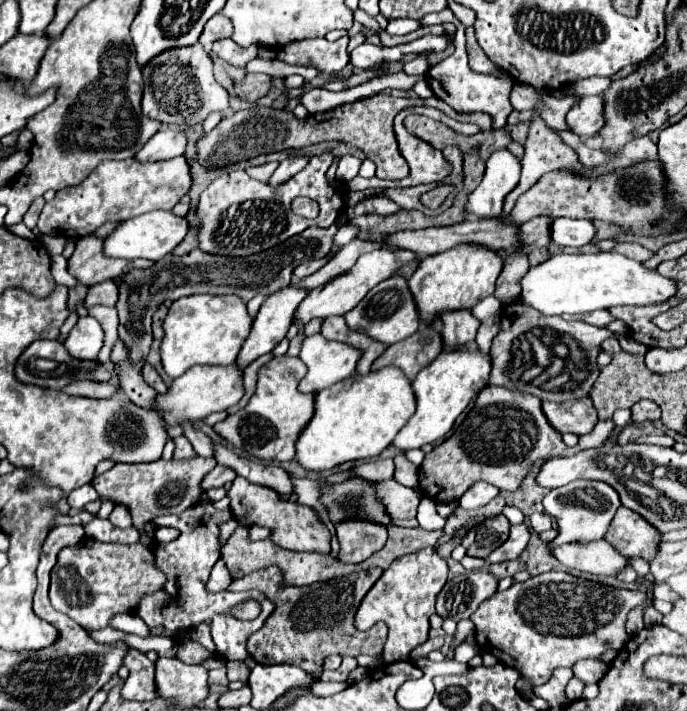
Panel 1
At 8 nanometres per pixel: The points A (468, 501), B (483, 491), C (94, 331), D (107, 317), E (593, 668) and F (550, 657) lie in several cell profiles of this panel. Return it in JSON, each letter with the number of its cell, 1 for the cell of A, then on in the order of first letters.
{"A":1,"B":1,"C":2,"D":3,"E":4,"F":5}

